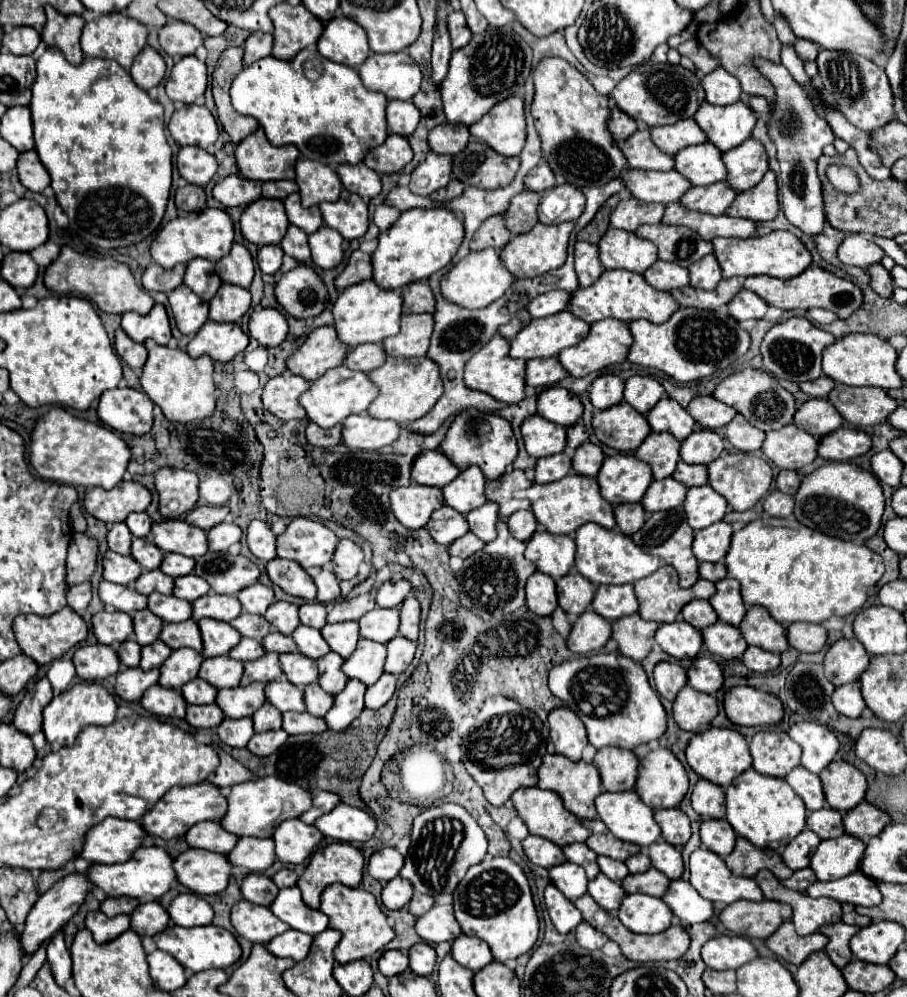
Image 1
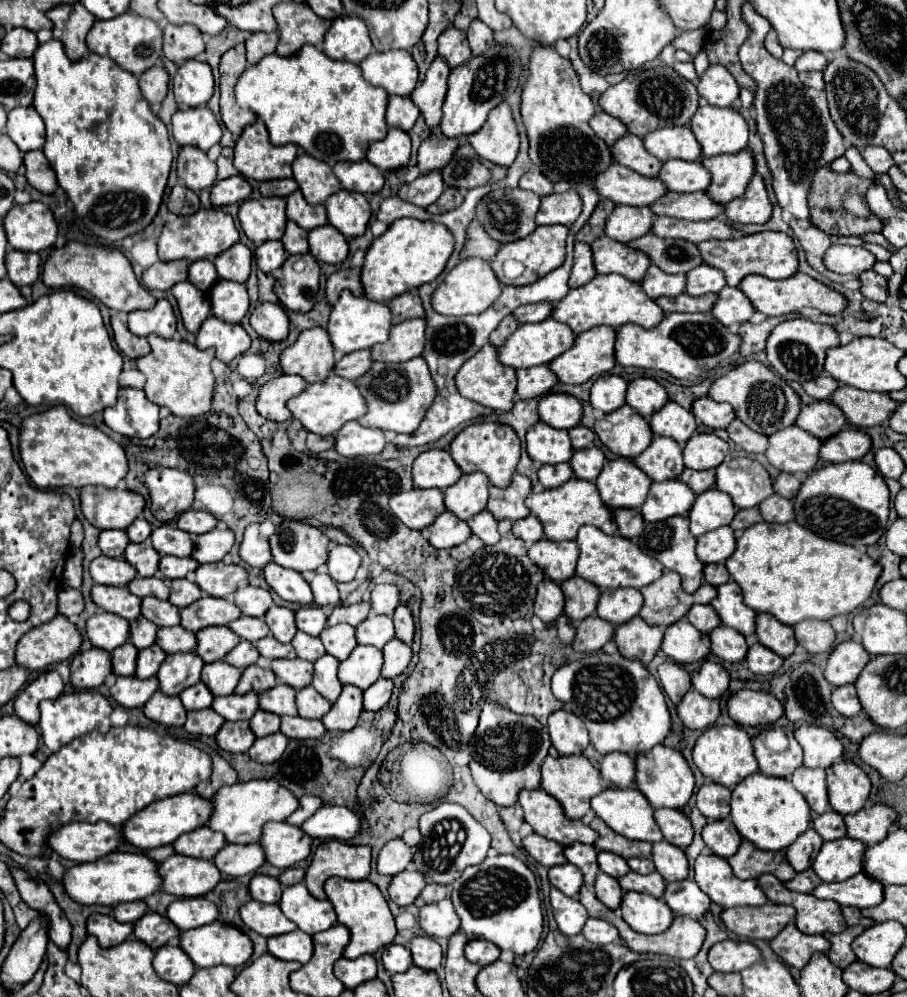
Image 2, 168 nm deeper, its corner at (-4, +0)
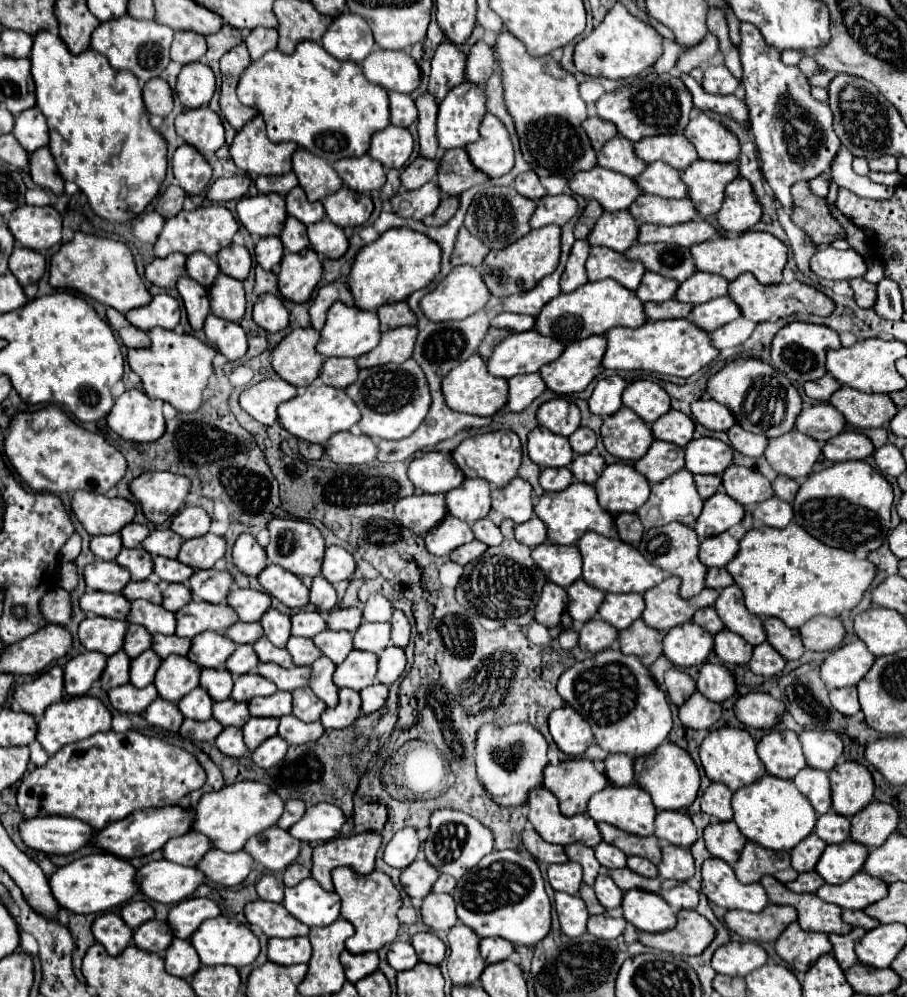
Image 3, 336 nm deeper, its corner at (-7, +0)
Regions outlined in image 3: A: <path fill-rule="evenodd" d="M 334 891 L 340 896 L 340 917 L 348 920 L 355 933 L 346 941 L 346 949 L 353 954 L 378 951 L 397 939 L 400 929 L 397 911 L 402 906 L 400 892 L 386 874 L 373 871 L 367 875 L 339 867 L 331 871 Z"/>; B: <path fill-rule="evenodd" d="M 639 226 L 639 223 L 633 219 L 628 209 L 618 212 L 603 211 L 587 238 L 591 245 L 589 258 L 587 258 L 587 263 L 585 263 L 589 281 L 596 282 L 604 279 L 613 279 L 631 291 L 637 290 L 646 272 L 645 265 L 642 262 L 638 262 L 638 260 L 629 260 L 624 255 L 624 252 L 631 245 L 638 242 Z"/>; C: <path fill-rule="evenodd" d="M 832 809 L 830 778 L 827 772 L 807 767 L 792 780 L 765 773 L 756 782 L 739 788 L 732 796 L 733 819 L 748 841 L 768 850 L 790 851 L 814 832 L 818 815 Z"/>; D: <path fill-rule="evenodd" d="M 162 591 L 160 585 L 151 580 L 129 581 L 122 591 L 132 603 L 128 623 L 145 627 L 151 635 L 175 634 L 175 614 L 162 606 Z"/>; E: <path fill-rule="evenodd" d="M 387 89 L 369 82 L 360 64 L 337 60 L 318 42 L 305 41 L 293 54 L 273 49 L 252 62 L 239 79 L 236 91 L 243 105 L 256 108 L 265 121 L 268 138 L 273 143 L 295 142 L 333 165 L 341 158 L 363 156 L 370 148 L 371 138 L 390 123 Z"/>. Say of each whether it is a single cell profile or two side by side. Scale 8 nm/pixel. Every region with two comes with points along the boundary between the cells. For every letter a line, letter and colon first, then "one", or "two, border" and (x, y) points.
A: one
B: two, border (591, 247), (593, 245), (605, 245), (623, 253)
C: two, border (794, 779), (793, 784), (808, 800), (817, 815)
D: two, border (132, 603), (136, 599), (142, 598), (161, 605)
E: one

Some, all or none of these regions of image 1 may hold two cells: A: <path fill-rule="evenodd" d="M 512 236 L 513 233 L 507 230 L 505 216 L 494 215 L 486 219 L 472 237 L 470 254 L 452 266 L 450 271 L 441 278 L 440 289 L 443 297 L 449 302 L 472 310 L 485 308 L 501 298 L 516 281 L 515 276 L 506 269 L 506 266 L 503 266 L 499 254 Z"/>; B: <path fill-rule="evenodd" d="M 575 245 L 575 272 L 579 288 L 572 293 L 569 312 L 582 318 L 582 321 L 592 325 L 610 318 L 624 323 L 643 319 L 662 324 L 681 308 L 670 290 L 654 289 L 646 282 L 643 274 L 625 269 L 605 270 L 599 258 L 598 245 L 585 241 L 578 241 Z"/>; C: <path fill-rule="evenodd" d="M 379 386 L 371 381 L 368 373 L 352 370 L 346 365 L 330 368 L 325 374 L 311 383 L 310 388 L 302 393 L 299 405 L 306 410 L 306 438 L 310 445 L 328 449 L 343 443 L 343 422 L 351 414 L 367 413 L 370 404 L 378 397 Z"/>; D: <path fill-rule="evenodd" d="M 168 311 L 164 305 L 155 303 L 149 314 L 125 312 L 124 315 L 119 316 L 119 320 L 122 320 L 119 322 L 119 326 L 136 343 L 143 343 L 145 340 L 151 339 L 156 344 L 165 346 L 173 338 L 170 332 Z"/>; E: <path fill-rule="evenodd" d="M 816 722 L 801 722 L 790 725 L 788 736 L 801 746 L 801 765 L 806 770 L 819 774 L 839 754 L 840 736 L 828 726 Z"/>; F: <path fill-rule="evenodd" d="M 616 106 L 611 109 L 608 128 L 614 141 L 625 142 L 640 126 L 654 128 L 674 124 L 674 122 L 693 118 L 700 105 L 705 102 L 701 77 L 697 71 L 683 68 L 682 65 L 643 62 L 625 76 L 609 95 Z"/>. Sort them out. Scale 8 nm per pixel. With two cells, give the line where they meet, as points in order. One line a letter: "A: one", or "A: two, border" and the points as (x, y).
A: two, border (471, 251), (481, 250), (486, 247), (493, 247), (498, 251)
B: two, border (605, 270), (589, 286), (579, 287)
C: two, border (308, 421), (314, 421), (324, 428), (332, 427), (336, 423), (342, 423)
D: one
E: one
F: two, border (616, 104), (618, 108), (640, 125)

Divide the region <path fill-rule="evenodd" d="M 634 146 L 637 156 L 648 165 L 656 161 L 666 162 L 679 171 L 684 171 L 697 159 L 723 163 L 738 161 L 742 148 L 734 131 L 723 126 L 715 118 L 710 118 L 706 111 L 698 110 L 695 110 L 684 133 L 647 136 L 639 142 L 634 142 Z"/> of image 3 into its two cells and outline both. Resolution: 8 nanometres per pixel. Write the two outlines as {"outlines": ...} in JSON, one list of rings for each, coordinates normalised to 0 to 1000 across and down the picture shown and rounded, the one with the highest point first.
{"outlines":[[[[766,110],[762,117],[762,121],[755,128],[755,137],[766,146],[770,154],[770,159],[783,162],[809,162],[814,161],[817,153],[817,144],[815,137],[809,134],[809,131],[797,126],[795,122],[783,118],[778,111]]],[[[755,133],[713,136],[699,142],[699,146],[702,156],[714,165],[728,161],[754,172],[770,159],[768,150],[755,137]]]]}

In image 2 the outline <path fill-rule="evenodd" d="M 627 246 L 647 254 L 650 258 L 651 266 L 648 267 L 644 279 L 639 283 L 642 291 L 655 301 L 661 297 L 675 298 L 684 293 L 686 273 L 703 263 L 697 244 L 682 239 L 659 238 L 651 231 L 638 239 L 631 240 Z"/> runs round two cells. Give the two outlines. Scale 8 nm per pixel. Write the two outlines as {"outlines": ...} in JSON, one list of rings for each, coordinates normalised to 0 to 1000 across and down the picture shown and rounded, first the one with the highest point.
{"outlines":[[[[718,232],[696,241],[691,247],[713,255],[718,265],[734,275],[756,276],[775,264],[768,245],[752,240],[727,239]]],[[[718,265],[712,272],[710,280],[708,280],[706,287],[716,299],[719,301],[736,298],[744,299],[754,294],[756,287],[755,275],[734,275],[725,270],[725,267]]]]}

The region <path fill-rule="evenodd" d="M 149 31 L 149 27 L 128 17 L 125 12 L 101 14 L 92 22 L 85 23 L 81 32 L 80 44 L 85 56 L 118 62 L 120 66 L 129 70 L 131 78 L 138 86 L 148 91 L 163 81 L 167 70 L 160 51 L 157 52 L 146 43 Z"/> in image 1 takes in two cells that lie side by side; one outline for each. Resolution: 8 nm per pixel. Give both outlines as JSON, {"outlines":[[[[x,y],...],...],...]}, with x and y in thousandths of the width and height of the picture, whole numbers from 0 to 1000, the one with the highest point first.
{"outlines":[[[[138,12],[111,14],[101,22],[95,22],[89,32],[88,44],[92,54],[96,57],[108,57],[130,62],[138,69],[146,67],[147,60],[160,49],[165,29]]],[[[161,45],[152,57],[147,60],[146,67],[142,68],[143,76],[148,82],[163,91],[169,86],[175,85],[183,77],[183,64],[176,51],[172,51],[168,46]]]]}

